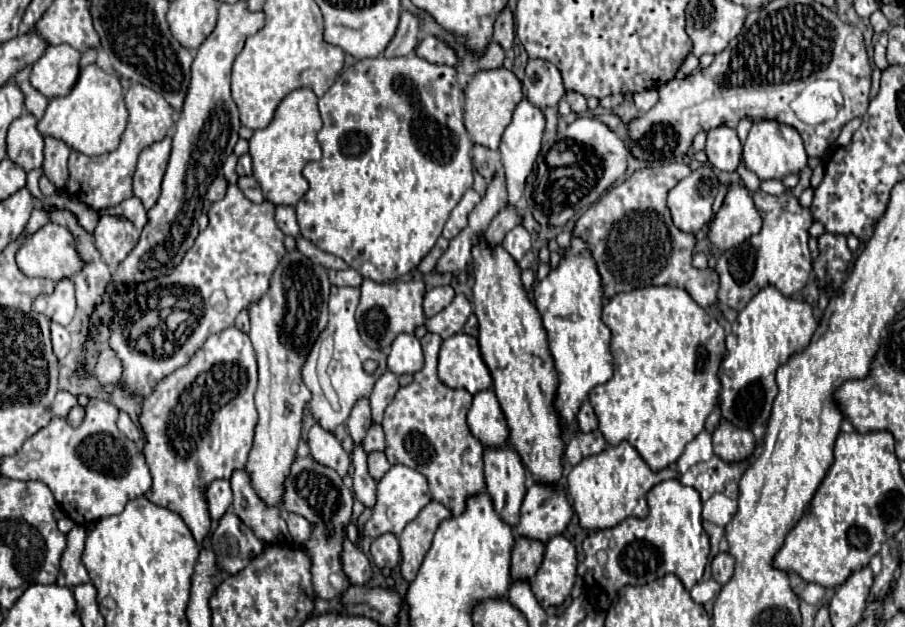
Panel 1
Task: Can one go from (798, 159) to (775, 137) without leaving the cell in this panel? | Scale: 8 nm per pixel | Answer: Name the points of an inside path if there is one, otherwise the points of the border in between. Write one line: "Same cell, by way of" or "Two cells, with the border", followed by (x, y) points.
Same cell, by way of (786, 150)

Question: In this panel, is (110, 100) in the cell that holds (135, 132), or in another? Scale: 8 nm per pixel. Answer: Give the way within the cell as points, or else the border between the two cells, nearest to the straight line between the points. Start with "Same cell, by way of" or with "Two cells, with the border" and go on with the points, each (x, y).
Two cells, with the border (71, 149), (87, 156), (106, 154), (117, 149), (128, 120), (127, 107), (123, 98), (125, 88)

